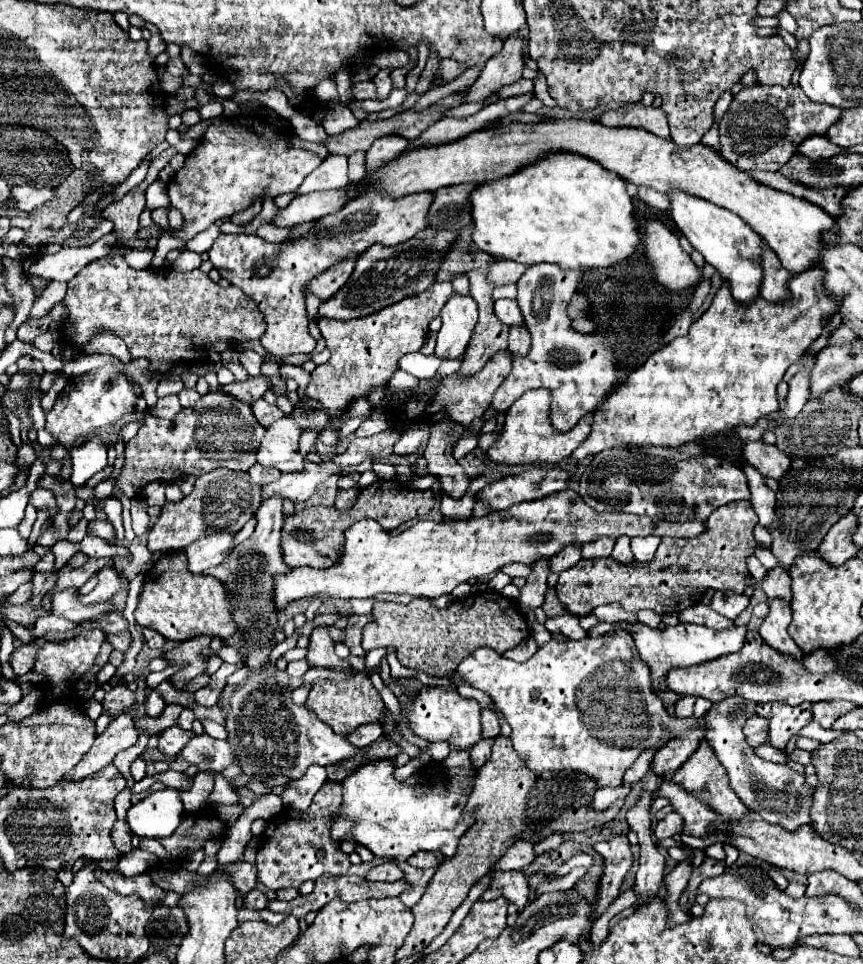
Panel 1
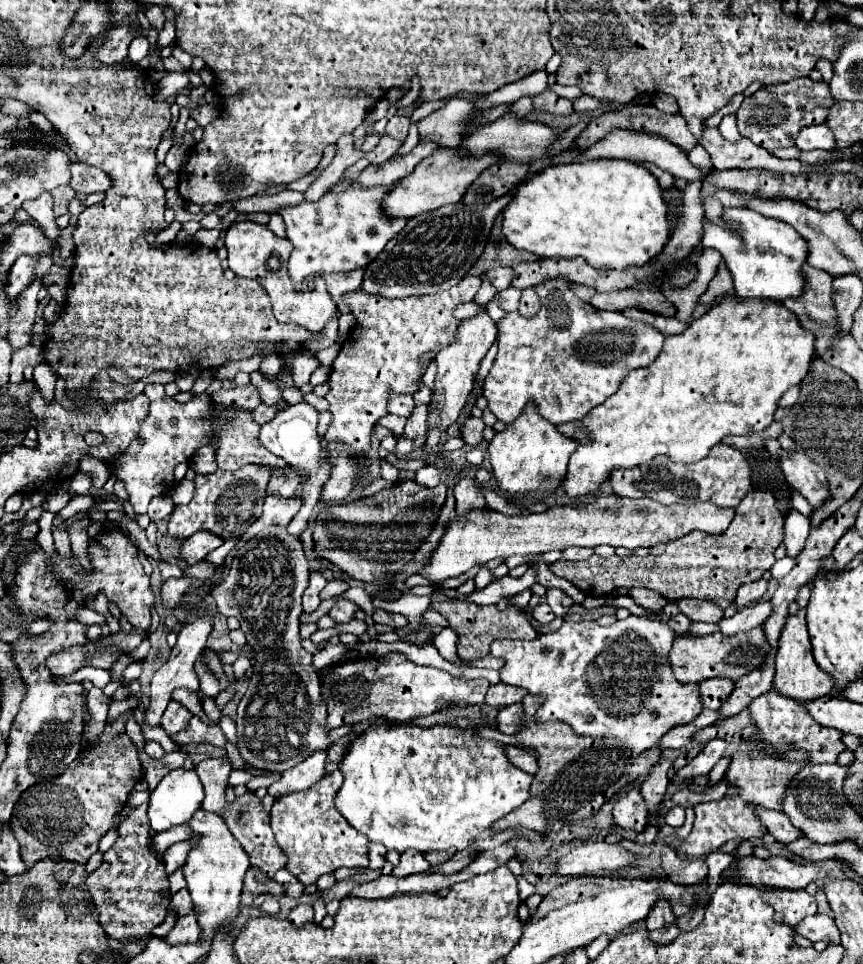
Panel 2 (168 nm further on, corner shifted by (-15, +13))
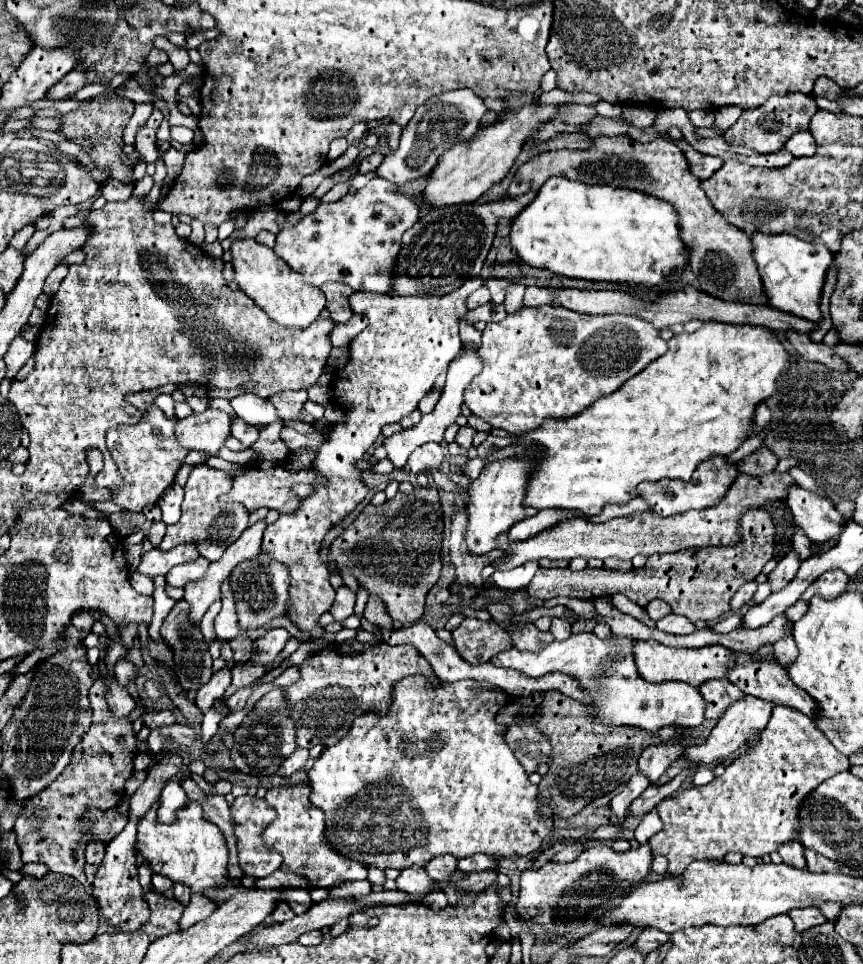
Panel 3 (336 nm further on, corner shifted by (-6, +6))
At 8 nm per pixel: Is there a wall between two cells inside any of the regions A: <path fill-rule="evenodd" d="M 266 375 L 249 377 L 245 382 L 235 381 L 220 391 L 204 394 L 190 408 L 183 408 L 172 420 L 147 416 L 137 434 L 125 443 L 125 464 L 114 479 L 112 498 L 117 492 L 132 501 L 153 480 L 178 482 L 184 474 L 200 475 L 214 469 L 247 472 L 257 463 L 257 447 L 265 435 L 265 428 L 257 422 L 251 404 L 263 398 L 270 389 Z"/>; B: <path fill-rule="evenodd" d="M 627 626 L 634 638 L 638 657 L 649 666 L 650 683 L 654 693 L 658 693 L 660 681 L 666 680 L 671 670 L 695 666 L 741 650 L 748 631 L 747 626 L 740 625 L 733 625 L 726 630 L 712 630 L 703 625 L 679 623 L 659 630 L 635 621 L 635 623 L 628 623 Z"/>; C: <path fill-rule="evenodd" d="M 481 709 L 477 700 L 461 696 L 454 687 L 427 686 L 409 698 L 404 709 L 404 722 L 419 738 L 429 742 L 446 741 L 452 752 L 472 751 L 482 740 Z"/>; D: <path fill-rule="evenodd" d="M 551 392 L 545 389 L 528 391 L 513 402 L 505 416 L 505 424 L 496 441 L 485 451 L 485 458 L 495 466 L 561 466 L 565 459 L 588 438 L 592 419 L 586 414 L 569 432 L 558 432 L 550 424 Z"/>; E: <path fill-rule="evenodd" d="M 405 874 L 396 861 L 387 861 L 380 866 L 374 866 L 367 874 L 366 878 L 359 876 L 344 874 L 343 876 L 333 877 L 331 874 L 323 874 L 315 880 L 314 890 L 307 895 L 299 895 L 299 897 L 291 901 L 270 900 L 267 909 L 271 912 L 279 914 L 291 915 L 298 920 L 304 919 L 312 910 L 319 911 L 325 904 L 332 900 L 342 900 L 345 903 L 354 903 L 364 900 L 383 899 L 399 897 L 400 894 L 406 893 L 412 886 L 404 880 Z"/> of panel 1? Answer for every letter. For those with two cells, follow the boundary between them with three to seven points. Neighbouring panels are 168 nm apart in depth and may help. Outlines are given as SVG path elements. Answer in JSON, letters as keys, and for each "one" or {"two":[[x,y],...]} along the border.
{"A":{"two":[[220,391],[235,398],[249,405]]},"B":"one","C":"one","D":"one","E":{"two":[[365,878],[380,881],[403,879]]}}

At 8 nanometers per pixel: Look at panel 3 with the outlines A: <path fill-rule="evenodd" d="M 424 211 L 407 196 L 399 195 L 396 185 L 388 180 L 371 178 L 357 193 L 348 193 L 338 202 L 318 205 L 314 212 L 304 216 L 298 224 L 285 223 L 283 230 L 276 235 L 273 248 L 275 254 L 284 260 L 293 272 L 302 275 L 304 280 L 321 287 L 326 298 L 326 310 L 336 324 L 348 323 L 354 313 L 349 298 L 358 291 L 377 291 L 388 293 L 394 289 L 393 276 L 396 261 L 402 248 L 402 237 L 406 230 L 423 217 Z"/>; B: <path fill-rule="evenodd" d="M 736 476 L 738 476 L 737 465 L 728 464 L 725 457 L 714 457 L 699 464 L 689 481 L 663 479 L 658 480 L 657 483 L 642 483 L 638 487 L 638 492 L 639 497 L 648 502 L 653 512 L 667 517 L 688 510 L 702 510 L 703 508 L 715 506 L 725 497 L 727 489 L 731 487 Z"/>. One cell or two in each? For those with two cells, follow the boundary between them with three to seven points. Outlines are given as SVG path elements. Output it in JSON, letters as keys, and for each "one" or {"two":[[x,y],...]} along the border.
{"A":{"two":[[319,286],[326,281],[339,281],[346,283],[354,291]]},"B":"one"}

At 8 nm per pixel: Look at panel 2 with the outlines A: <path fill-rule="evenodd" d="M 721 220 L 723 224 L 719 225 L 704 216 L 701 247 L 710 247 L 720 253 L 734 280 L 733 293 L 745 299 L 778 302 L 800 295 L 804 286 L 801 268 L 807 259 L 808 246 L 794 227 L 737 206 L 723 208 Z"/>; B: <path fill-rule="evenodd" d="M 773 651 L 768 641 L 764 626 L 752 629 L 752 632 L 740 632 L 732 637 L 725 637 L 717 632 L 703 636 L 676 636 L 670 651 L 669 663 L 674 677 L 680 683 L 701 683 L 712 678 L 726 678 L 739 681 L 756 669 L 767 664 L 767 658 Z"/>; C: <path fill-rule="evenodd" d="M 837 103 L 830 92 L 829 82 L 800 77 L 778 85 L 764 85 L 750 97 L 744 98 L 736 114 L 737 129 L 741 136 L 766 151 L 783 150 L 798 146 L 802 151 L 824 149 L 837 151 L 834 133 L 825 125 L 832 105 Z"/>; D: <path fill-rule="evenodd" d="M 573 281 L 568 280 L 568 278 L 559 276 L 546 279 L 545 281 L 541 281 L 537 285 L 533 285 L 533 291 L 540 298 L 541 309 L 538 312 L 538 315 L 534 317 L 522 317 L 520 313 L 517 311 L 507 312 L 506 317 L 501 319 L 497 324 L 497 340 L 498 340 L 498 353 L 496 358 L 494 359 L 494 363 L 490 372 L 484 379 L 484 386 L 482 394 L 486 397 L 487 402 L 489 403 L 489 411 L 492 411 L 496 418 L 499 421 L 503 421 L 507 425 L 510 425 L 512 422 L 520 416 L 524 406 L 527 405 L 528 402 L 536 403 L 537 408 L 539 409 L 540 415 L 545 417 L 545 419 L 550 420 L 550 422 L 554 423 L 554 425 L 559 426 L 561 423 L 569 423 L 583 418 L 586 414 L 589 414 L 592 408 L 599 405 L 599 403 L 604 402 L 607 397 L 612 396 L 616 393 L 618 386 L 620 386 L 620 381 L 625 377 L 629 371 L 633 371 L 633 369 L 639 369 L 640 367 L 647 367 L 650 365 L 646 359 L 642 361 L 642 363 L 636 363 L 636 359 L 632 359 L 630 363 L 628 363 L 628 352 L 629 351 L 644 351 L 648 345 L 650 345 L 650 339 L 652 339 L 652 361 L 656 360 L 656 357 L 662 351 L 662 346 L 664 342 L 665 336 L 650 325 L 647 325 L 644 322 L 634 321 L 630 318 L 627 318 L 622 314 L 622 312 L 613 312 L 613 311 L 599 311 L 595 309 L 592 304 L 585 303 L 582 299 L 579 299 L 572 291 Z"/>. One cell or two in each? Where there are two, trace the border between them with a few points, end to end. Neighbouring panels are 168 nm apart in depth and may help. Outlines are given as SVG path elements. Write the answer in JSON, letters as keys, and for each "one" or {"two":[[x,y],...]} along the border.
{"A":"one","B":"one","C":{"two":[[824,124],[816,123],[804,126],[799,131],[795,144]]},"D":"one"}

